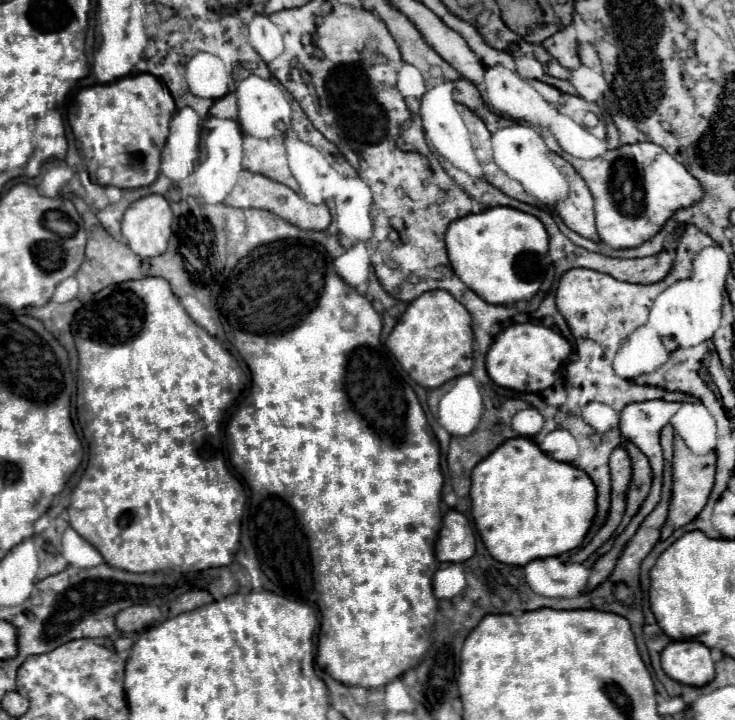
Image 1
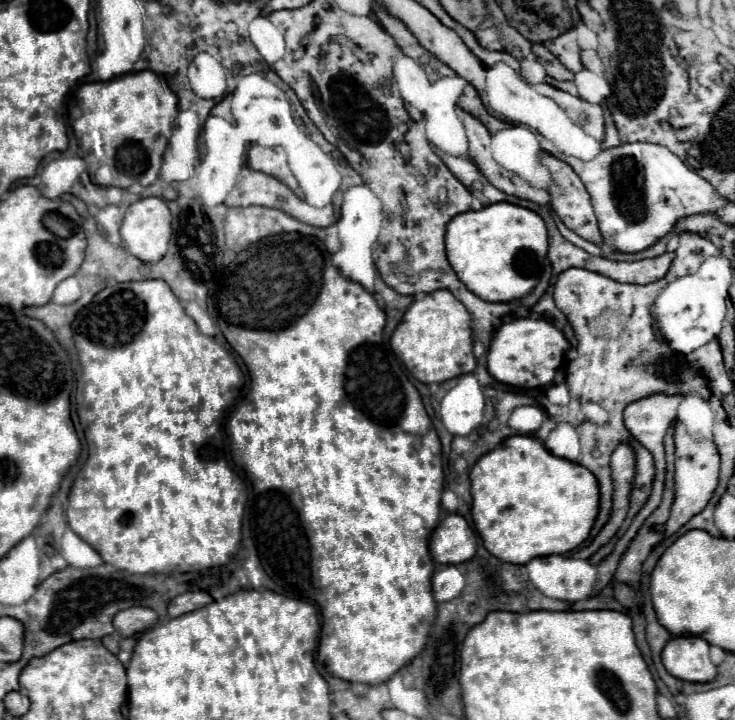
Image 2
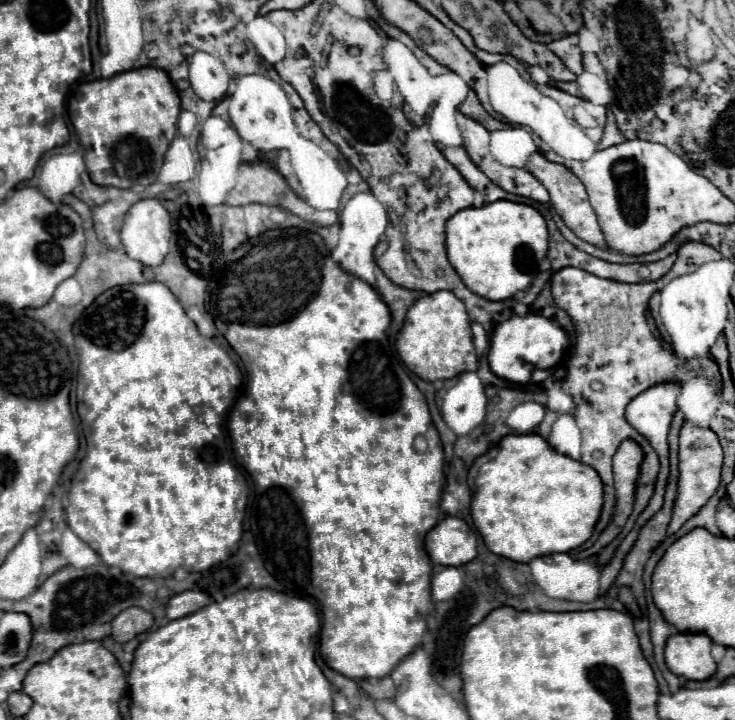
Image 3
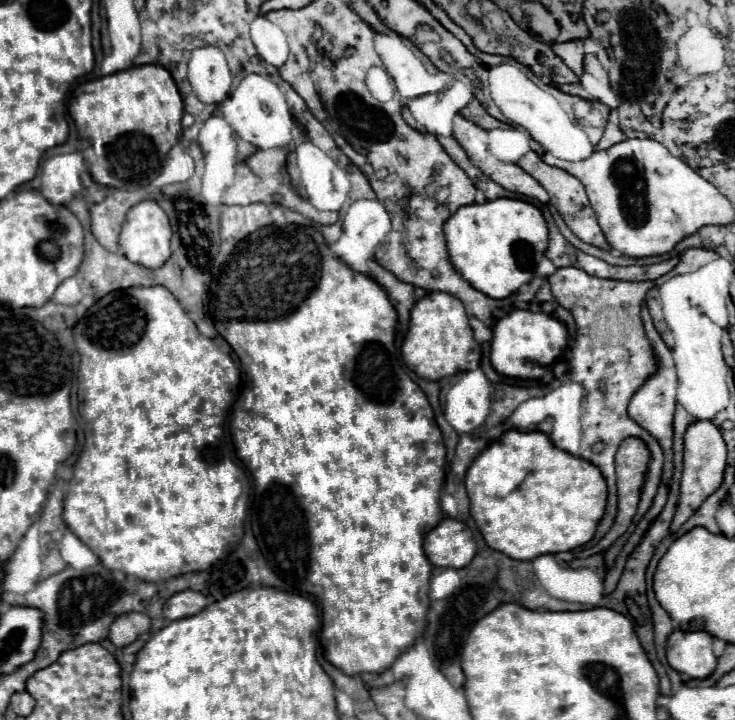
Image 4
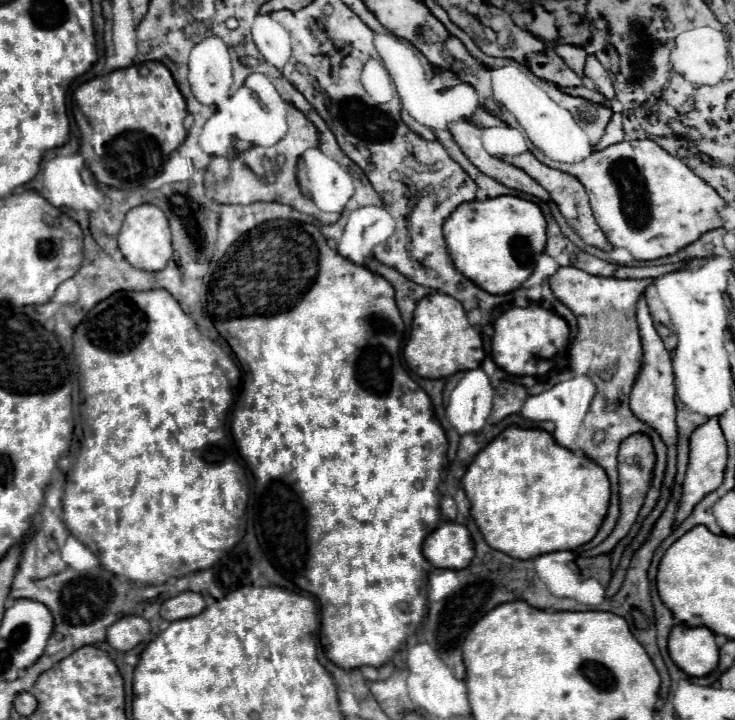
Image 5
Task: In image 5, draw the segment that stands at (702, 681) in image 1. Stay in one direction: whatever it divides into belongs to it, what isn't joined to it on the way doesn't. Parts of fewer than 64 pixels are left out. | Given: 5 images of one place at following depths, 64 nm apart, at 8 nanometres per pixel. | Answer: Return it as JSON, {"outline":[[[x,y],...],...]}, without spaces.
{"outline":[[[676,624],[668,638],[668,652],[672,662],[688,676],[706,676],[718,666],[718,646],[714,634],[700,626],[688,628]]]}

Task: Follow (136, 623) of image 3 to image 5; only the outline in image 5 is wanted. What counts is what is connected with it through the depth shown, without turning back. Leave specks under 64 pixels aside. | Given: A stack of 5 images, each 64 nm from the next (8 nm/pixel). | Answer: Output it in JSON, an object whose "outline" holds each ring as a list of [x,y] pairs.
{"outline":[[[122,616],[120,620],[116,620],[116,624],[108,628],[106,640],[118,652],[126,652],[136,644],[140,644],[148,632],[150,624],[142,616]]]}

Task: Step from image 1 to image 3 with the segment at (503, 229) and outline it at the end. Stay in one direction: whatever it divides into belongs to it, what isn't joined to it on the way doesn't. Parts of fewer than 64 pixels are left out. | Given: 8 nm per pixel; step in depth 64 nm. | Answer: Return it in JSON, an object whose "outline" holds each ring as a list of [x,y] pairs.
{"outline":[[[498,200],[454,214],[446,222],[446,250],[452,268],[472,292],[486,300],[508,300],[526,290],[540,272],[540,262],[548,252],[548,230],[532,206]]]}

